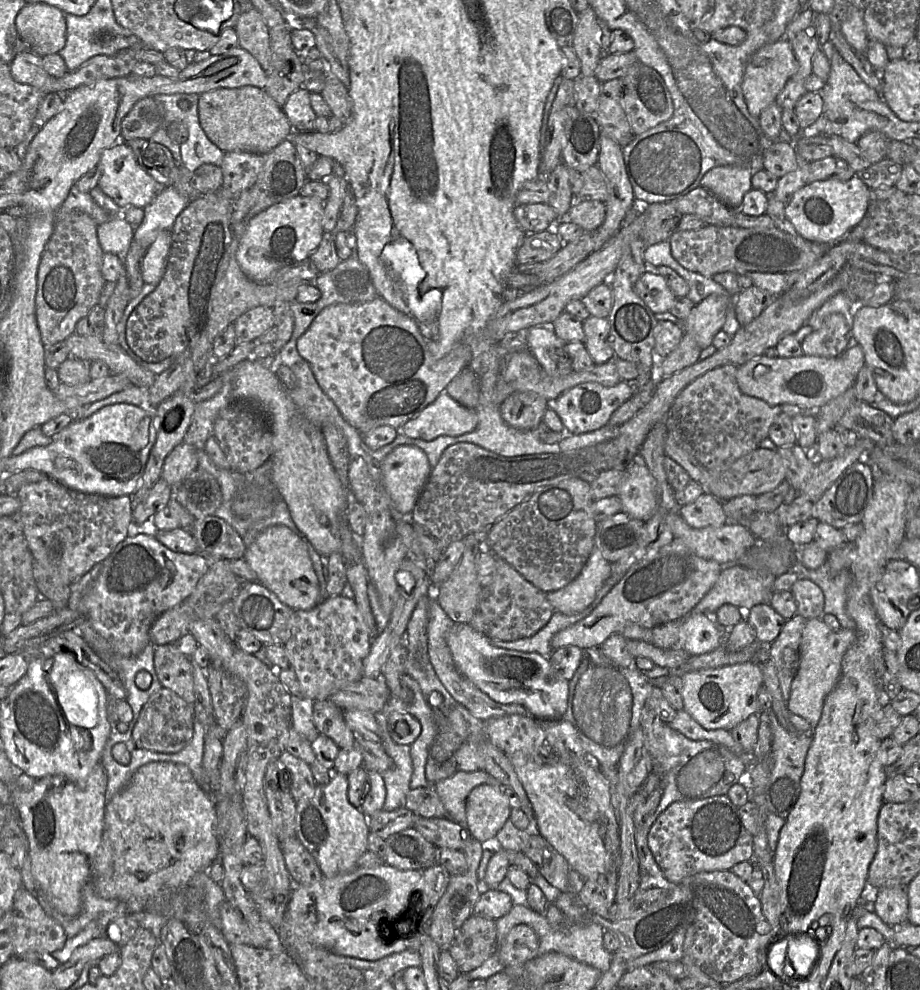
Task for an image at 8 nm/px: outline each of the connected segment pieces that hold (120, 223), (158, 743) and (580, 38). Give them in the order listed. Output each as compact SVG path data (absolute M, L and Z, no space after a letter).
M117 216L98 226L98 240L104 253L124 256L134 240L134 227L122 216Z
M162 687L144 704L132 732L138 747L158 751L177 752L189 742L194 733L195 707L172 690Z
M590 6L578 13L572 46L581 62L581 76L594 76L604 52L599 45L598 17Z

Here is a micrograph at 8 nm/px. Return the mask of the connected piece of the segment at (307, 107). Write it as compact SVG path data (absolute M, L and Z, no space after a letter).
M301 87L288 97L283 106L283 111L294 131L314 130L317 115L311 105L310 93L307 89Z

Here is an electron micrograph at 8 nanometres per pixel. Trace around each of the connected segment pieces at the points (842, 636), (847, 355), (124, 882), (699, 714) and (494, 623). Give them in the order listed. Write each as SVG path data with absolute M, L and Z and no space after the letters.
M822 618L807 619L800 644L800 664L792 682L787 707L795 715L804 718L815 728L820 721L827 695L834 689L841 676L842 658L855 643L856 631L840 628L833 631Z
M857 343L833 358L804 355L795 358L759 356L738 366L736 382L742 393L770 406L791 404L813 412L853 386L864 364L864 353Z
M157 761L141 766L133 774L129 782L106 804L102 840L93 859L91 883L98 895L104 899L117 899L126 903L129 912L149 912L165 915L167 908L164 898L173 891L187 885L200 872L207 872L213 862L220 858L220 841L218 838L218 817L215 802L202 785L195 779L191 770L179 763Z
M749 661L685 673L682 677L684 709L702 727L731 730L752 714L760 713L759 689L764 685L762 671Z
M496 557L496 574L493 582L482 588L479 602L469 625L490 639L515 641L528 638L541 630L555 613L541 591L526 580L513 566Z

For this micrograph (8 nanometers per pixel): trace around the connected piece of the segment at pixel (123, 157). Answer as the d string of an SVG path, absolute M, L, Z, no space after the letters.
M118 142L101 154L97 168L101 172L98 187L119 207L144 208L152 203L159 193L159 185L138 163L133 150L127 143Z

